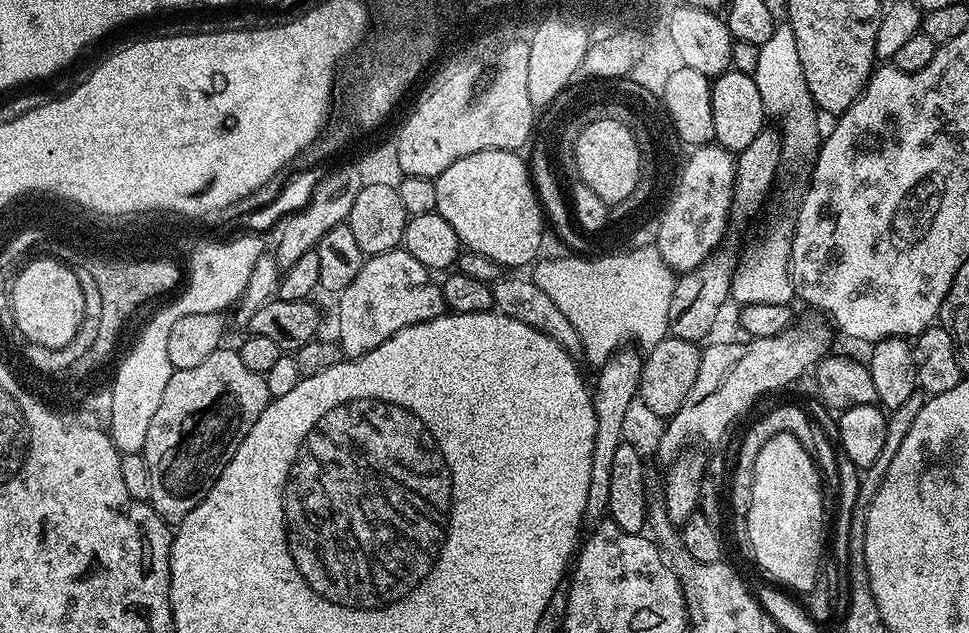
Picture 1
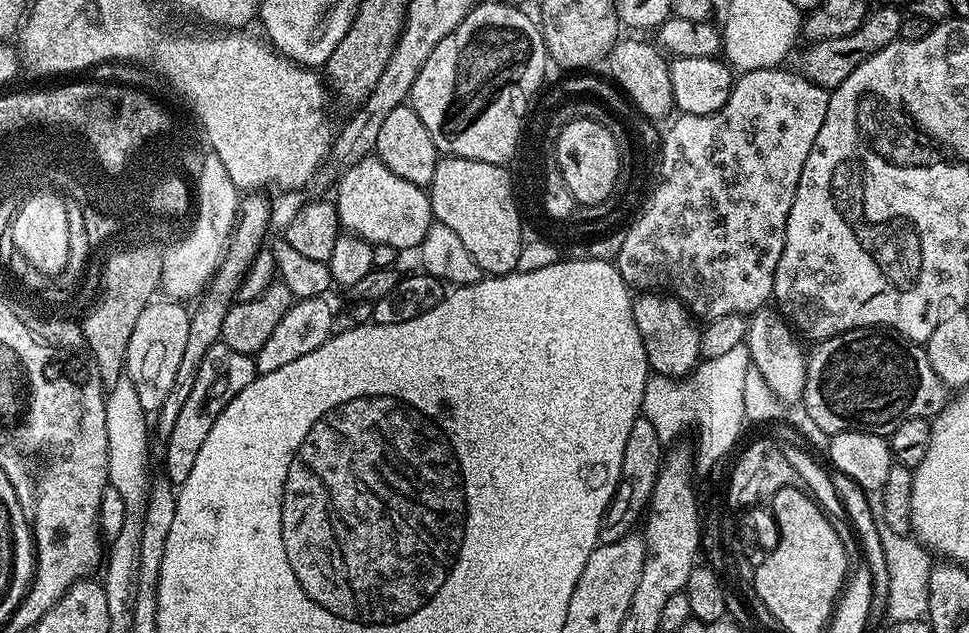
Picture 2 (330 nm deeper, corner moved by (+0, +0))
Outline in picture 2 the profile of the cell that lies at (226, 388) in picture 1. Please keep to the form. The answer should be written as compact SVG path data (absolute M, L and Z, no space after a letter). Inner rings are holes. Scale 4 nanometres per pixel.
M224 343L210 346L206 350L206 358L202 358L202 366L198 366L198 378L194 378L194 386L190 390L190 398L186 398L182 411L178 414L178 422L174 422L174 430L170 430L168 443L163 445L163 475L174 486L182 485L190 478L190 470L194 470L194 458L198 458L198 450L202 450L202 442L206 442L206 434L210 434L210 426L226 410L226 406L250 382L256 379L256 361L252 356L242 354L238 350L230 350Z

